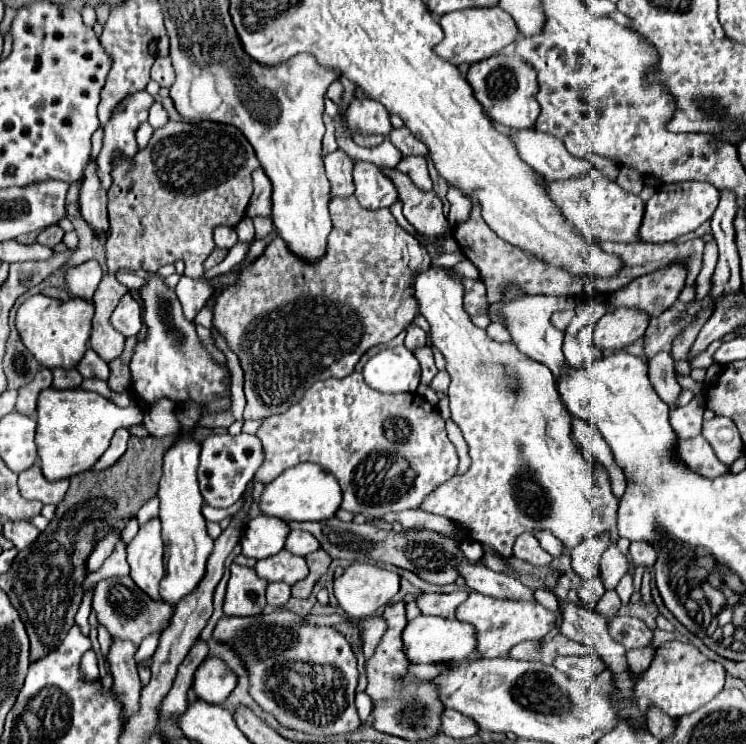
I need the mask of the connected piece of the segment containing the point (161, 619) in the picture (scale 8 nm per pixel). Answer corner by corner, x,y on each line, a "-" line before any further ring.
113,576
105,578
97,584
93,592
93,608
97,612
99,624
103,624
113,638
131,640
133,644
141,644
141,640
153,632
165,630
173,616
173,606
167,602
153,602
141,588
135,586
131,576

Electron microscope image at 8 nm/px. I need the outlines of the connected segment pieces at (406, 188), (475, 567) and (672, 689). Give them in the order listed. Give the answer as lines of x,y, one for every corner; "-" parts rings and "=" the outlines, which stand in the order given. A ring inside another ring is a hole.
381,168
385,176
393,182
393,186
399,192
399,200
403,202
403,216
407,222
423,236
435,236
441,238
451,230
451,224
447,222
443,214
443,204
437,198
437,194
419,190
411,178
397,168
=
473,562
457,564
459,576
465,580
465,586
473,592
493,596
493,598
513,598
513,600
533,600
533,590
523,586
519,580
491,572
489,568
=
667,642
661,648
657,648
657,656
653,658
651,666
641,676
633,676
633,680
633,690
643,712
647,712
649,704
657,704
671,718
677,718
705,706
723,690
725,668
719,662
705,658
693,644

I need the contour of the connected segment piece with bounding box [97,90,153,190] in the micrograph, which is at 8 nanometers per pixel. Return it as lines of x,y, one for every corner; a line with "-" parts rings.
145,90
131,94
129,98
121,100
117,110
113,110
113,118
109,118
109,122
105,124
103,148
97,158
99,178
105,190
111,186
111,156
115,152
125,158
133,158
133,154
137,154
135,130
147,120
151,104
153,96
149,96

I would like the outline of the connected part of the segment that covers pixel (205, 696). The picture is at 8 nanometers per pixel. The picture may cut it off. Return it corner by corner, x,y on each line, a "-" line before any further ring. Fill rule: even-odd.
209,656
201,662
193,680
195,694
209,704
223,704
235,686
237,674
233,678
231,668
215,656

